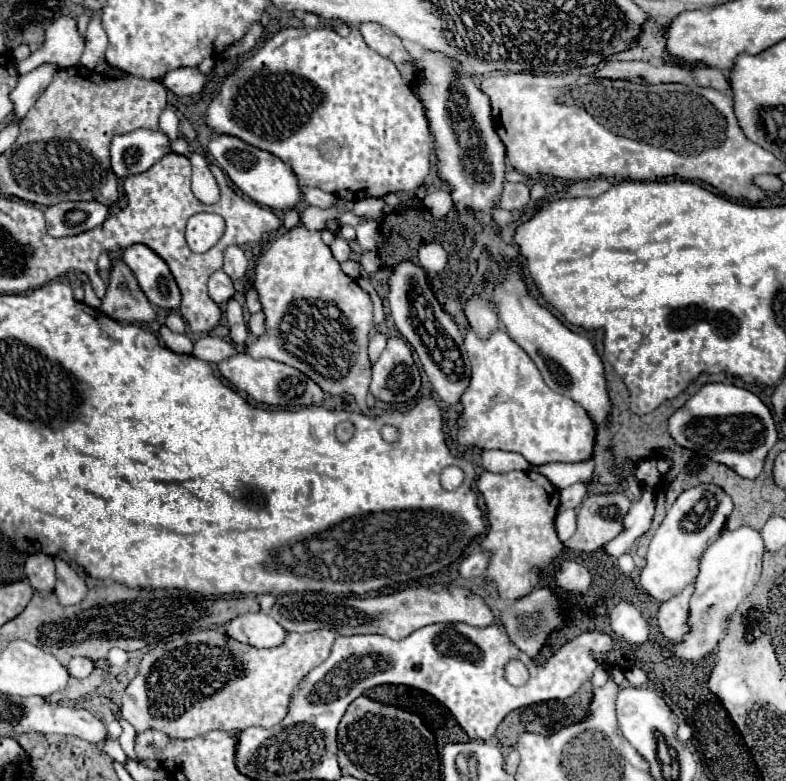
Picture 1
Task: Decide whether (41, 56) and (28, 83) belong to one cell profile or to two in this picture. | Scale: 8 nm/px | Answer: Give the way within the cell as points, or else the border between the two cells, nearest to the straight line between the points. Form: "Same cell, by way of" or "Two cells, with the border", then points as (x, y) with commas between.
Two cells, with the border (20, 75), (27, 74), (27, 72), (31, 72), (31, 70), (39, 66), (46, 65), (46, 63), (52, 63), (60, 67)

